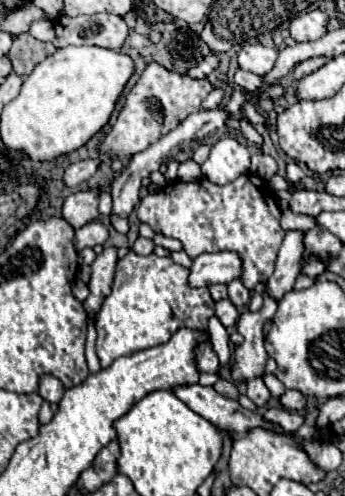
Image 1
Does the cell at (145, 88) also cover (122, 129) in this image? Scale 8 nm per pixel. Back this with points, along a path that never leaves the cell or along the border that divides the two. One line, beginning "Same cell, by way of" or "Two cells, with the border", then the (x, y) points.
Same cell, by way of (126, 130)

